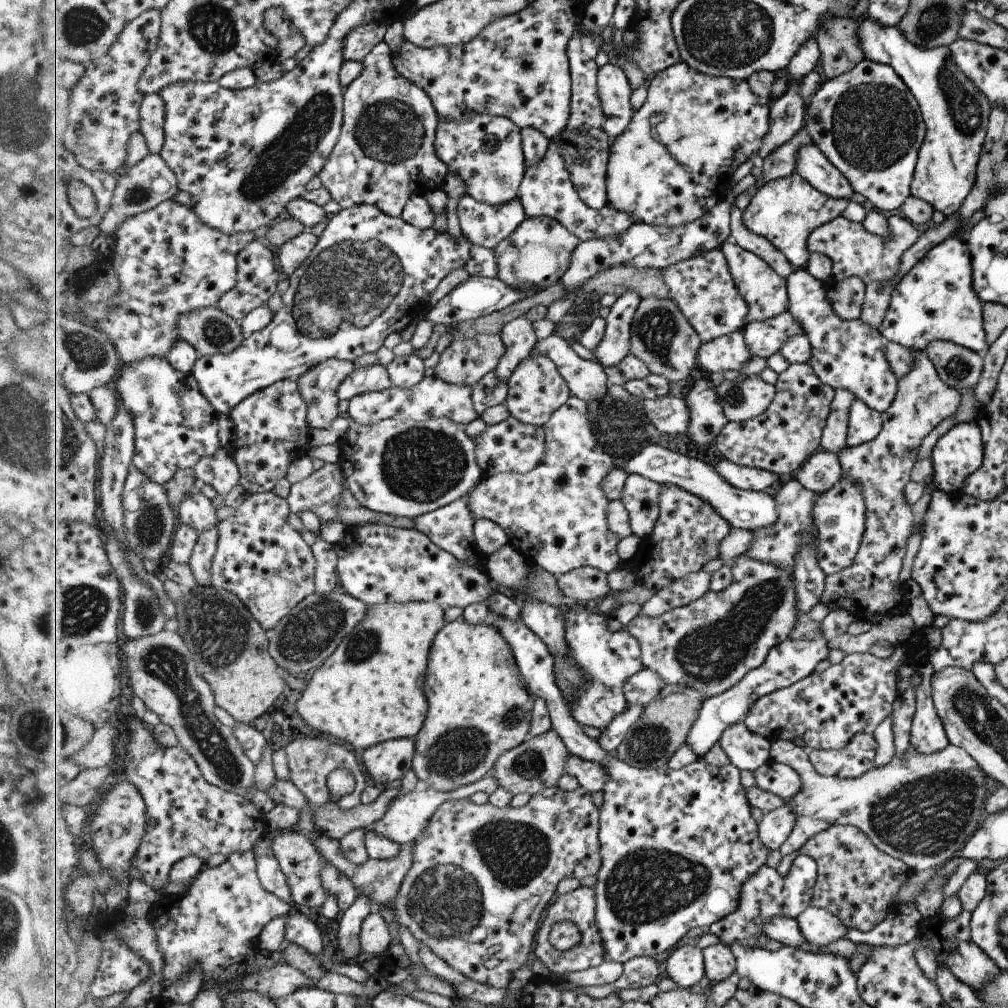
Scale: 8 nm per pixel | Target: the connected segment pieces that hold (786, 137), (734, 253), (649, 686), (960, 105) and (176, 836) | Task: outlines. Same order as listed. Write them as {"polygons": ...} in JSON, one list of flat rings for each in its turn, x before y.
{"polygons":[[[801,81,791,83,791,88,770,108,772,126,759,150,762,161,803,130,809,101,801,96,801,85]],[[727,240,721,247,732,271,733,278,736,280,737,288,747,301,749,312,746,320,747,326,757,321,764,321,775,318,785,311,790,310,790,298,788,293,788,279,781,276,768,262,765,262,754,252,741,248,740,244]],[[644,666,636,675,629,678,624,686,626,700,631,705,646,707,659,698,664,685,664,680,656,670]],[[867,16,854,21,858,24,858,37,864,58,890,66,895,71,914,96,924,122,924,139,918,148,910,182,910,195,926,202,934,211,941,212,945,217,953,215,974,185,976,164,981,154,988,125,988,112,991,109,989,101,978,92,969,77,953,64,948,47,920,49,909,44,896,27,882,27]],[[122,717,128,721,128,743,123,765,124,777,141,791,147,809,146,833,134,861,142,875,141,879,152,889,163,893,170,882,172,868,188,856,197,855,207,860,213,854,221,853,228,857,232,852,245,852,257,847,257,842,270,830,266,812,259,810,248,797,227,792,224,788,212,785,204,777,200,765,190,752,187,752,180,744,172,747,159,744,154,732,143,724,143,719]]]}

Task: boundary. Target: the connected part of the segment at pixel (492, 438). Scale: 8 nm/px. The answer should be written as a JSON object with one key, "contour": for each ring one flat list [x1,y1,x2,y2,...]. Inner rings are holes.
{"contour":[[510,416,496,425,488,425,487,430,476,438,478,463,484,478,507,471,525,474,536,469,544,462,548,446,545,445,544,427,533,426]]}

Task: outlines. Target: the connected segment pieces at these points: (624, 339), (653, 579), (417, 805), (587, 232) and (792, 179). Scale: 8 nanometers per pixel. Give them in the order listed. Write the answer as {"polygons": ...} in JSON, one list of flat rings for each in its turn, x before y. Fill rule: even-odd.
{"polygons":[[[637,291,622,294,606,318,606,333,601,344,592,351,604,368,617,367,630,354,633,324,642,296]],[[662,485,662,495,660,498,660,518,652,535,644,538,639,552,631,560,624,561,620,567,609,575,609,582,612,590,629,590,633,584,641,584,654,592,668,587,673,581,700,571,709,560,720,558,720,546,724,538,732,531,732,524,725,520,724,516,713,508,712,504,701,500,701,497,682,489,677,485]],[[491,774,477,780,477,782,471,782,471,784,463,785,449,792,441,792,435,790,435,788,428,788,425,791,411,791,402,792,391,805,391,808,383,815,381,820,378,820,375,824,375,832,378,835,382,835,393,841,408,842,410,840,417,840,429,826,432,816,435,811,447,801,469,799,471,795,474,795,477,791,485,792,492,795,498,788,498,783,495,777]],[[553,141,545,158,535,166,527,168,519,199,522,200,529,217,551,217,564,224,569,232,576,234,582,241,613,236,625,232,633,223,633,218,626,212,618,211,611,205,597,210,587,206,578,195,566,167,559,145]],[[795,172,791,176,769,181,755,191,752,202,744,210,744,221,750,231,767,237,788,256,795,270,805,269,812,255,808,249,808,238,815,228,837,218,847,206,845,199,827,196]]]}

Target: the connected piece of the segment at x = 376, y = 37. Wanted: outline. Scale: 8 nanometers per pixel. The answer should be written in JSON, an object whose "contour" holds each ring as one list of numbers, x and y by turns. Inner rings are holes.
{"contour":[[377,21,354,28,344,40,345,62,362,62,373,48,385,41,387,29,386,25]]}

